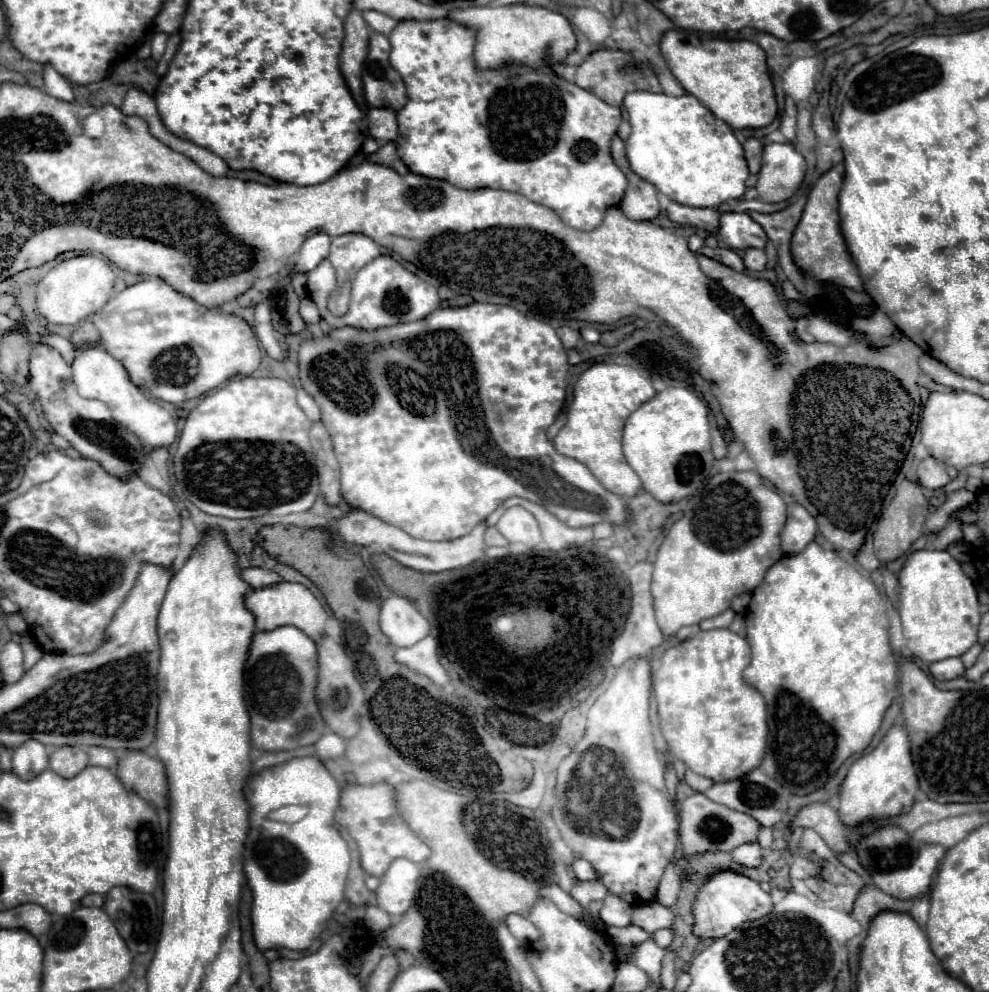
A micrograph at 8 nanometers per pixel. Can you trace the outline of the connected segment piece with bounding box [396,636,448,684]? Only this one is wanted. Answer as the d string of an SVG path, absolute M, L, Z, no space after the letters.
M432 636L420 640L412 648L396 650L396 660L400 664L410 666L414 672L428 676L436 684L446 684L448 682L446 670L438 660L438 642Z

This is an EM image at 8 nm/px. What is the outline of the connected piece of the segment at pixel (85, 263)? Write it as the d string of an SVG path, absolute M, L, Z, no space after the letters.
M76 256L58 262L38 282L38 310L50 324L76 324L100 310L114 292L116 274L108 260L100 256Z

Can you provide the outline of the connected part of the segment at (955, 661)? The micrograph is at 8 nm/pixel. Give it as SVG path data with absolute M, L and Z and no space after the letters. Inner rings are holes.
M946 658L946 660L940 660L940 662L932 662L930 664L930 674L936 678L936 680L952 680L952 678L958 678L964 674L964 664L960 658Z

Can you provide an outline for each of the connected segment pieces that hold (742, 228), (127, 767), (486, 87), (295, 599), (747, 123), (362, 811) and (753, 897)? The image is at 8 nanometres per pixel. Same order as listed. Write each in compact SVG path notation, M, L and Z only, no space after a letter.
M722 212L718 238L734 250L746 248L764 248L766 246L766 232L760 224L756 224L746 212Z
M128 750L120 756L116 774L126 790L138 794L156 808L168 808L168 782L160 760L150 758L142 750Z
M440 18L440 20L402 20L396 24L396 28L388 36L390 40L390 64L400 72L406 92L408 92L408 102L406 106L398 112L398 128L400 134L396 138L396 148L398 156L402 162L408 166L410 172L416 172L420 176L436 178L436 180L448 180L456 188L498 188L498 190L508 190L508 192L520 192L522 196L528 196L528 200L536 204L544 204L546 208L552 208L564 224L580 230L594 230L602 220L604 212L610 206L618 206L624 192L626 192L626 176L620 172L620 168L614 164L610 156L610 140L616 134L622 114L620 108L606 104L592 92L560 78L550 66L526 66L526 64L508 64L496 70L482 70L474 62L474 42L476 42L476 30L462 26L450 18Z
M280 582L262 590L252 590L246 596L246 606L248 610L256 616L256 628L258 630L272 630L278 626L296 626L304 634L308 634L314 642L324 636L324 624L328 620L328 614L320 600L302 584L292 584L292 582Z
M668 30L660 38L660 52L684 90L696 96L716 118L734 130L762 128L776 118L778 104L766 68L766 52L756 42L702 40L696 32Z
M386 782L374 784L346 784L342 788L340 808L336 810L336 824L346 828L360 850L360 864L370 876L382 876L394 858L408 858L412 862L424 862L430 856L430 848L408 828L396 808L394 788Z
M716 872L700 888L694 904L694 934L700 938L722 938L744 922L758 920L772 912L770 894L762 892L758 882L738 874L738 872Z

